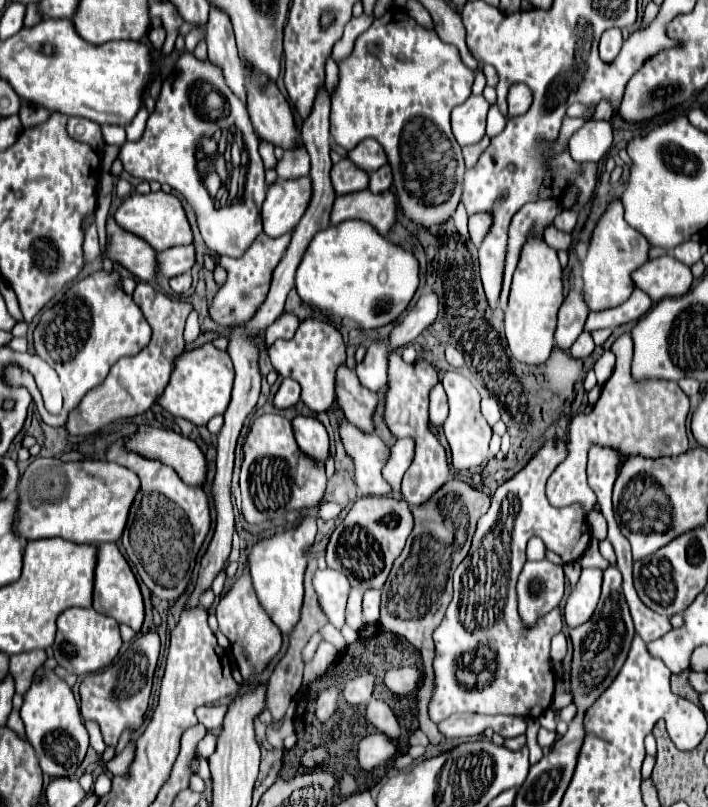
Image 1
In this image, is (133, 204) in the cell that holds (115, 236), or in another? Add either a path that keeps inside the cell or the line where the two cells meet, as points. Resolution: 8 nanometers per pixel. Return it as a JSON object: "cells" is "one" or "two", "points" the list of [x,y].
{"cells":"two","points":[[115,218],[115,222],[122,229],[137,235],[146,243],[149,243],[150,247],[153,247],[157,253]]}

